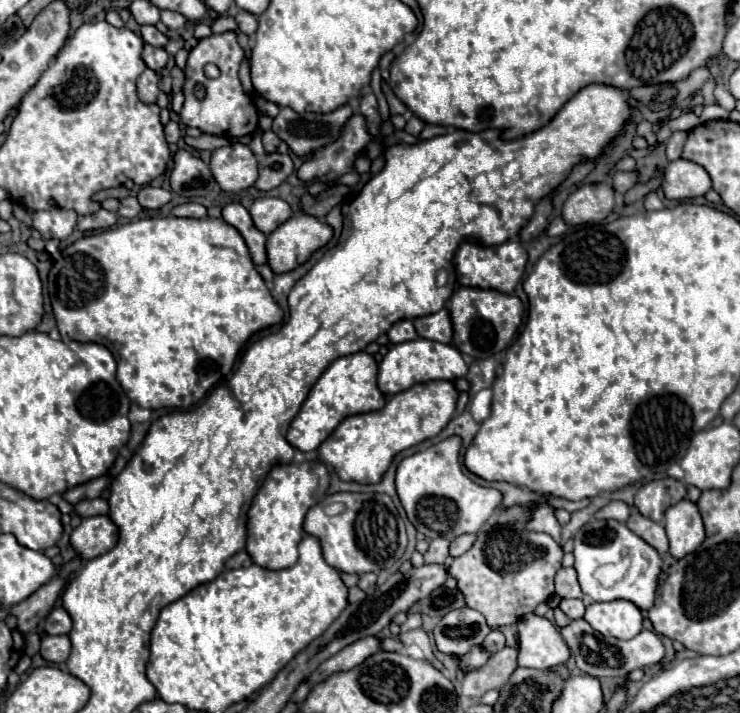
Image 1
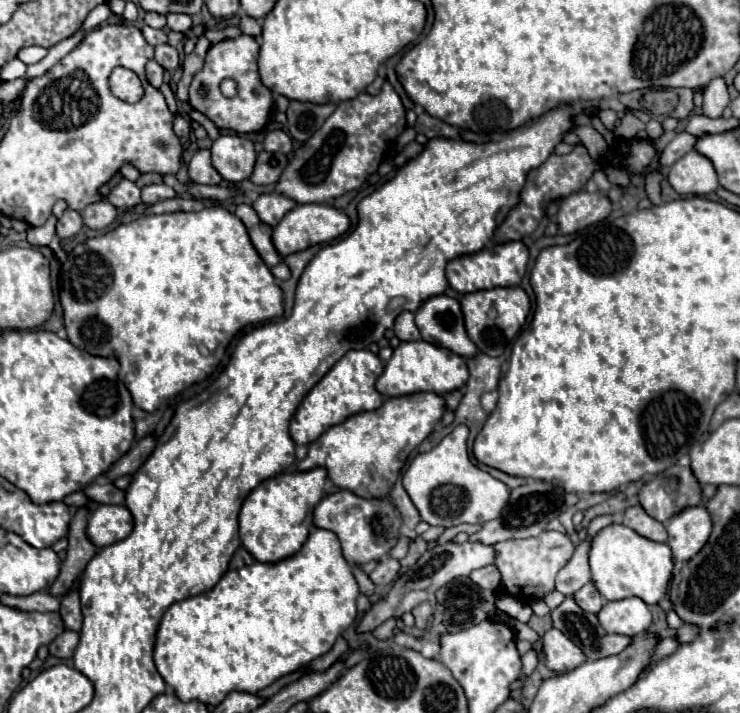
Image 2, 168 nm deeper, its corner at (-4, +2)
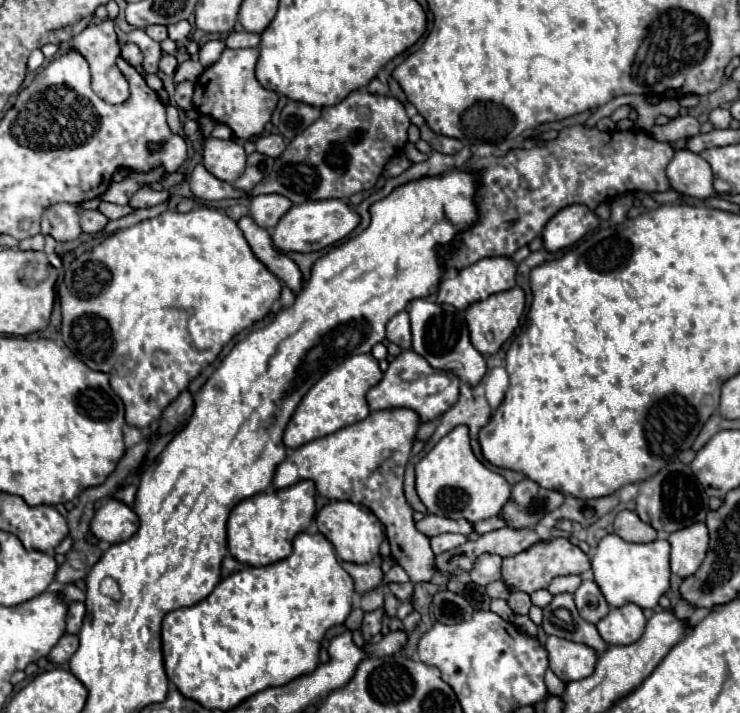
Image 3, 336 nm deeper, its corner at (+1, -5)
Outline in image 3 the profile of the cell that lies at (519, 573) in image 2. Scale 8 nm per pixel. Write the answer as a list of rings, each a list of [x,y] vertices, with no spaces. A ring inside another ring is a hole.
[[[553,537],[549,541],[537,541],[527,551],[503,559],[503,581],[509,587],[509,591],[523,591],[531,595],[533,591],[547,589],[551,579],[559,575],[583,573],[587,567],[589,567],[589,557],[577,545],[573,545],[565,537]]]

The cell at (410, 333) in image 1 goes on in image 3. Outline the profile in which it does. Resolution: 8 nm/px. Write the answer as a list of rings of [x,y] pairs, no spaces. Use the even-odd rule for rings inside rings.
[[[407,311],[397,313],[387,323],[387,339],[399,345],[401,349],[411,349],[411,329],[409,329],[409,315]]]

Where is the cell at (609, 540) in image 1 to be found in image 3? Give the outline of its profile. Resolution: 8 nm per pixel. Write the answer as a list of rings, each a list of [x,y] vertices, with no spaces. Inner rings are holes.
[[[611,533],[599,541],[595,555],[591,557],[591,567],[595,583],[599,583],[599,589],[611,607],[635,603],[643,609],[655,609],[661,595],[669,589],[669,543],[665,539],[655,539],[653,543],[637,545]]]

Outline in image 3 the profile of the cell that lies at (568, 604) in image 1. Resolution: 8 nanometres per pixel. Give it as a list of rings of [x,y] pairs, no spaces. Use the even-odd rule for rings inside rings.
[[[585,579],[581,583],[581,587],[573,593],[573,597],[577,603],[579,615],[589,623],[597,623],[609,611],[609,605],[605,603],[605,599],[603,599],[603,595],[593,579]]]

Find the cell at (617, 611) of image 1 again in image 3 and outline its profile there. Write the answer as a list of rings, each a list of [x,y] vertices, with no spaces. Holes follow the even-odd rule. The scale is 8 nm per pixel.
[[[627,603],[619,609],[611,609],[599,623],[597,631],[609,645],[631,645],[645,629],[645,615],[635,603]]]

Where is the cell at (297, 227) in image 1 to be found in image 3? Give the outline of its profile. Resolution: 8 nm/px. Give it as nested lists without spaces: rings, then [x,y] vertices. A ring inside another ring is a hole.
[[[327,199],[327,201],[305,201],[299,205],[293,205],[277,223],[273,231],[273,245],[283,251],[299,251],[299,253],[309,253],[309,251],[321,251],[343,237],[347,237],[355,227],[359,225],[359,215],[347,205],[343,199]]]

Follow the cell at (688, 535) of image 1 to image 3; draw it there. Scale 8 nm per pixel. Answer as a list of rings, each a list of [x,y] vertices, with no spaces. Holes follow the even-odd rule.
[[[693,523],[691,527],[683,527],[683,531],[673,531],[667,537],[667,541],[671,545],[671,571],[679,577],[693,575],[699,569],[699,565],[701,565],[701,561],[705,559],[705,553],[707,553],[709,535],[707,535],[705,523]]]

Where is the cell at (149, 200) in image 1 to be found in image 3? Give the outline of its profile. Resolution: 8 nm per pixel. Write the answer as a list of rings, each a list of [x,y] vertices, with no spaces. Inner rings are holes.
[[[141,187],[129,201],[129,205],[133,209],[143,209],[143,207],[153,207],[153,205],[159,205],[163,201],[169,199],[169,193],[167,191],[155,191],[151,187]]]

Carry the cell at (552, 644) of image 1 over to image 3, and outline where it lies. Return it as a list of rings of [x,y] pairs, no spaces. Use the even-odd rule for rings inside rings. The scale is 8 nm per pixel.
[[[547,637],[545,649],[549,653],[549,667],[561,681],[577,681],[589,677],[595,669],[597,653],[581,643],[559,637]]]

